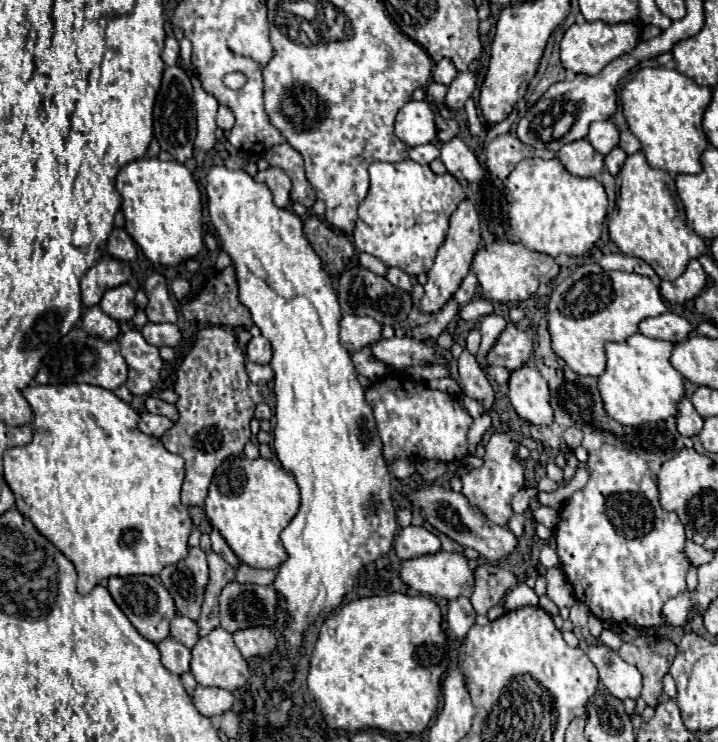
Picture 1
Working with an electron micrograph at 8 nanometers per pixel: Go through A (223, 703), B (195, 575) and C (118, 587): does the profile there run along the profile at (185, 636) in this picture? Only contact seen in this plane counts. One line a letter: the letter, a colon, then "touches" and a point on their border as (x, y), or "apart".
A: apart
B: touches (186, 616)
C: touches (169, 623)

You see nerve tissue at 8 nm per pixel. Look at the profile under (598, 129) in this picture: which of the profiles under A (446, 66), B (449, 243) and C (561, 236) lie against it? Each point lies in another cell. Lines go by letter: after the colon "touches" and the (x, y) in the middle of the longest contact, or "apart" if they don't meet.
A: apart
B: apart
C: apart

